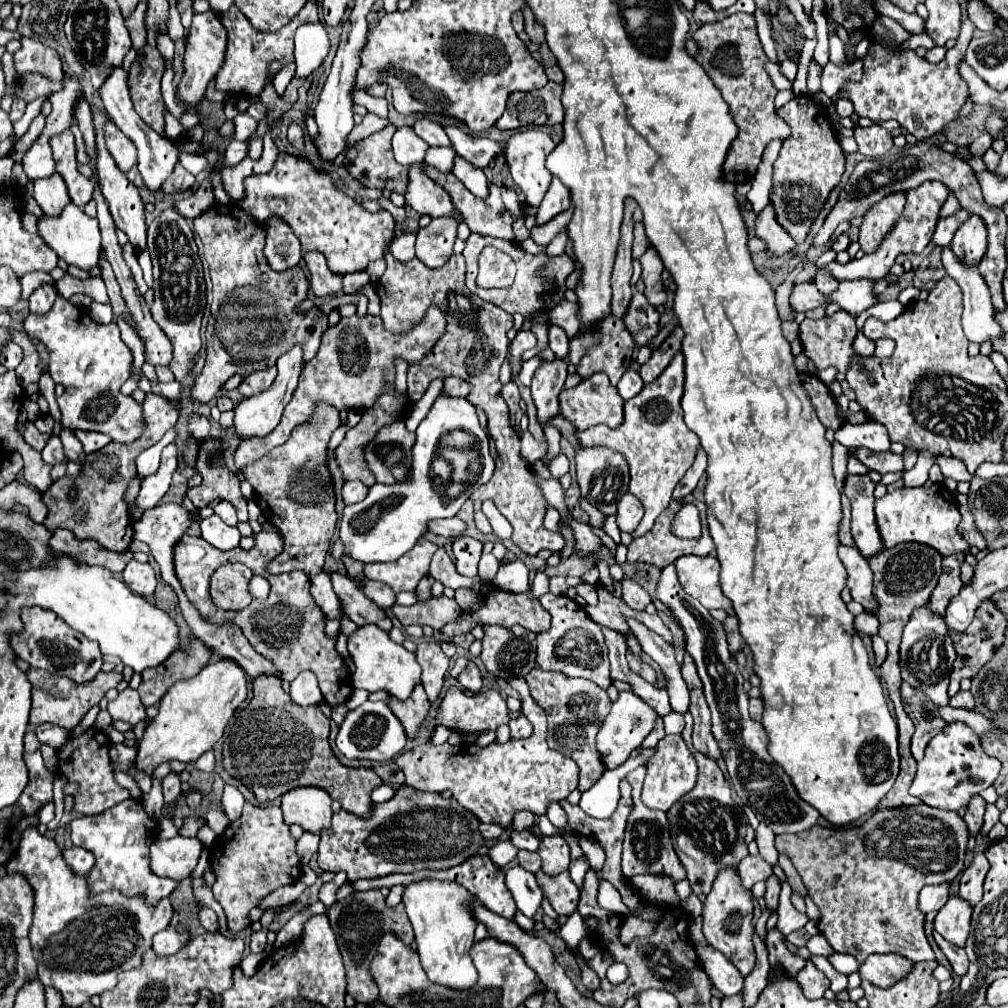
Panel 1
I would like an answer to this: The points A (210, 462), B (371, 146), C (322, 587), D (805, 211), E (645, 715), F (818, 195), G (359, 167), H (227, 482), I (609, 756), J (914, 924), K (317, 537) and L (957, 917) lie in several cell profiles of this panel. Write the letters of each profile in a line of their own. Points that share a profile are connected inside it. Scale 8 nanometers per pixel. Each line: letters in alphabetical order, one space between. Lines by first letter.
A H
B G
C
D F
E I
J
K
L

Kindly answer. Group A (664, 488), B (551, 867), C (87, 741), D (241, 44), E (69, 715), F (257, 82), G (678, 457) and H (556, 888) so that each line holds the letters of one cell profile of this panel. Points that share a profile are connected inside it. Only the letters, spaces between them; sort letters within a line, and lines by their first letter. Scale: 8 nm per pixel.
A G
B
C
D F
E
H

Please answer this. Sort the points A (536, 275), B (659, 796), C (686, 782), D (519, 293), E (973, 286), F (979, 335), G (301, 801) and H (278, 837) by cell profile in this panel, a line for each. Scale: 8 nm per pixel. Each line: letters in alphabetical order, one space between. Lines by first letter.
A D
B C
E F
G
H

